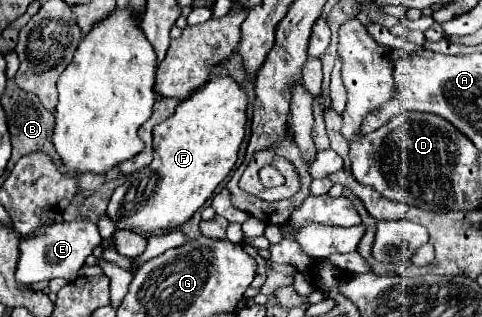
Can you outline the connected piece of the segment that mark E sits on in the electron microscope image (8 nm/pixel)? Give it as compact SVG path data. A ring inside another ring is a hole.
M71 220L71 222L55 222L53 226L39 228L31 238L21 240L21 256L17 264L17 282L35 284L49 282L53 278L75 280L79 268L85 264L85 258L93 252L97 244L101 244L101 234L97 224L89 220Z

